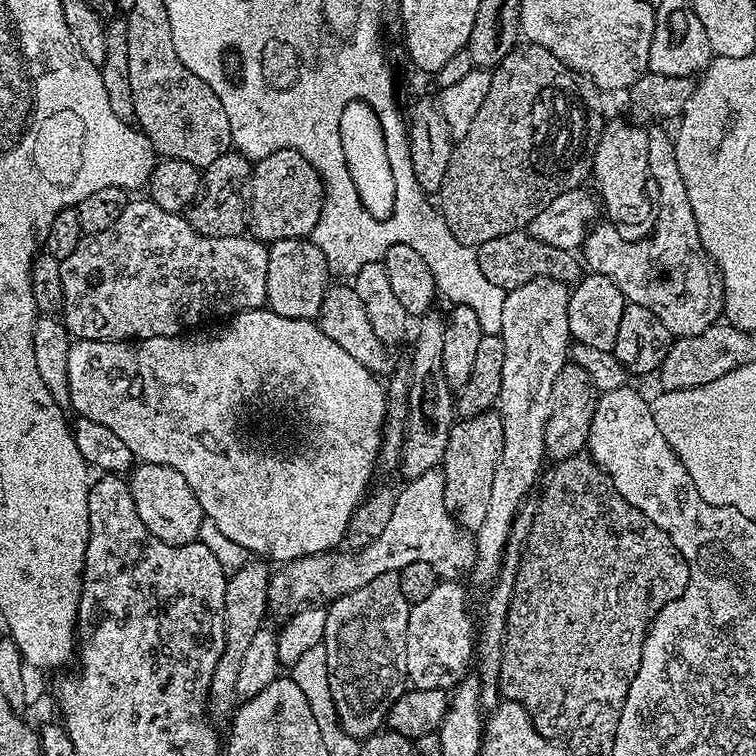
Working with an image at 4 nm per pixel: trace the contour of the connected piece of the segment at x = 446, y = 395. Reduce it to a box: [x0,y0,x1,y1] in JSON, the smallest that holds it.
[398,311,454,478]

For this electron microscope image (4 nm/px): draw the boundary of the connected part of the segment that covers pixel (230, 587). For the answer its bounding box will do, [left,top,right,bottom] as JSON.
[207,558,270,718]

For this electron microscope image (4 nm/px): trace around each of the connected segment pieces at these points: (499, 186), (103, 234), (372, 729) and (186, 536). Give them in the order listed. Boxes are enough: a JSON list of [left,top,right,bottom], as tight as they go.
[[438,42,606,249],[60,198,268,342],[322,572,409,738],[127,463,205,546]]

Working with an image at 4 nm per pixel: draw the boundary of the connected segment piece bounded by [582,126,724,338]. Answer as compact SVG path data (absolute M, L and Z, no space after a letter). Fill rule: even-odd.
M656 126L648 132L648 141L650 170L658 186L656 225L652 227L652 235L647 236L645 240L627 240L622 238L622 234L618 234L615 224L597 222L588 229L588 236L584 239L582 260L587 267L589 264L592 272L608 276L610 282L614 282L614 286L622 290L627 303L646 306L646 310L650 310L660 319L662 326L666 326L672 337L697 336L724 316L724 283L708 251L702 246L698 222L694 218L694 206L690 206L690 194L686 194L686 182L682 182L682 173L678 170L673 137L669 133L667 136L660 126Z

